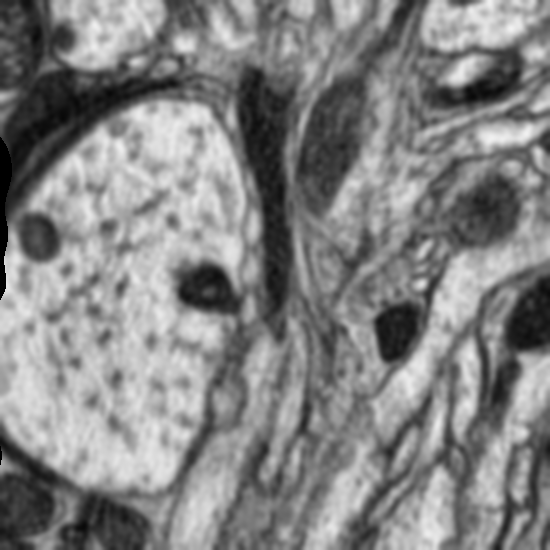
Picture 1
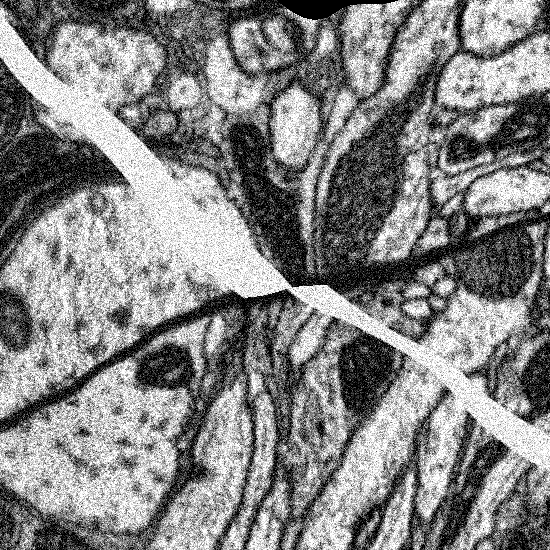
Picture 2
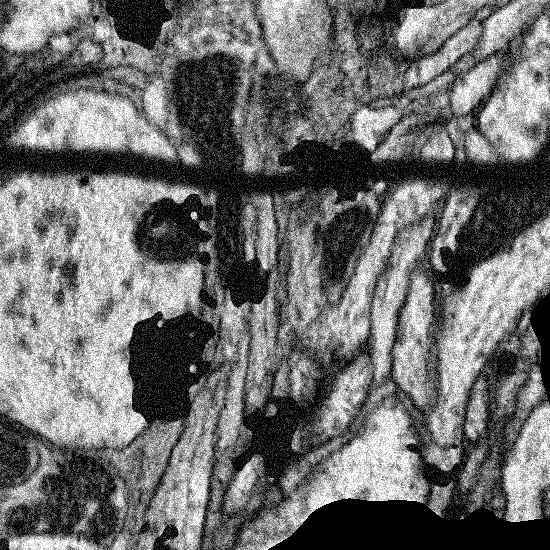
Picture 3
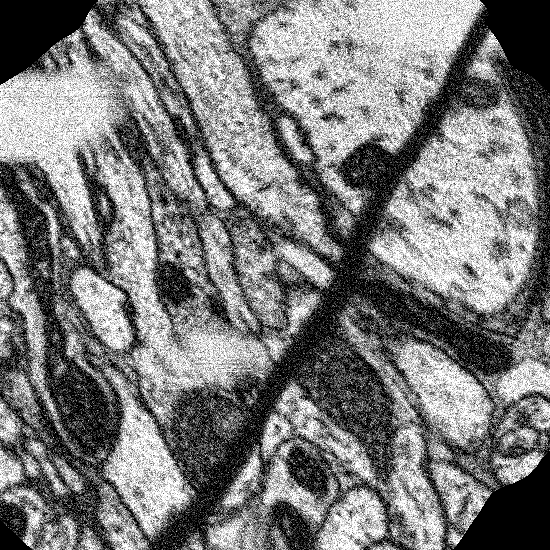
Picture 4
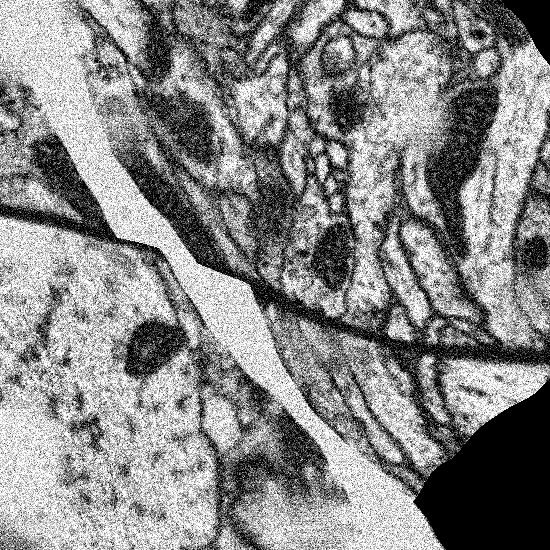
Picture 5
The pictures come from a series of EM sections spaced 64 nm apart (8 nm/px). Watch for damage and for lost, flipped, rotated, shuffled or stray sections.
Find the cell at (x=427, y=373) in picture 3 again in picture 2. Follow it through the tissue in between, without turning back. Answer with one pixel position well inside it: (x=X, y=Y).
(x=439, y=445)

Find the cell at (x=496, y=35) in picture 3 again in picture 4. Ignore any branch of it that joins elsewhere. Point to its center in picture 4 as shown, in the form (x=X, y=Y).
(x=221, y=544)

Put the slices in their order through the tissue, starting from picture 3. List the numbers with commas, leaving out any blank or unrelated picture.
3, 5, 1, 2, 4

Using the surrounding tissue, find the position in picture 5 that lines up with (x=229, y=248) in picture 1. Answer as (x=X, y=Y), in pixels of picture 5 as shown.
(x=139, y=292)

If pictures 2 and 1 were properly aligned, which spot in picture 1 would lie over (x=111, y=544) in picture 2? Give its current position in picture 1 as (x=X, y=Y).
(x=145, y=503)

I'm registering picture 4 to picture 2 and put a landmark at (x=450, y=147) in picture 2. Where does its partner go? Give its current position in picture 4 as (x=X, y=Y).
(x=312, y=466)

